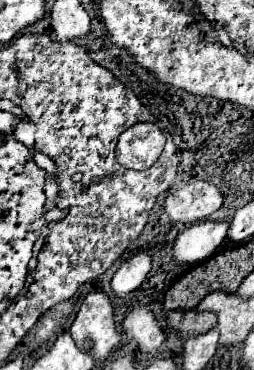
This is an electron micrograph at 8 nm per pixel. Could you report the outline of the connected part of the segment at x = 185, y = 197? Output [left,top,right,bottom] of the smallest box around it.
[164,181,222,223]

